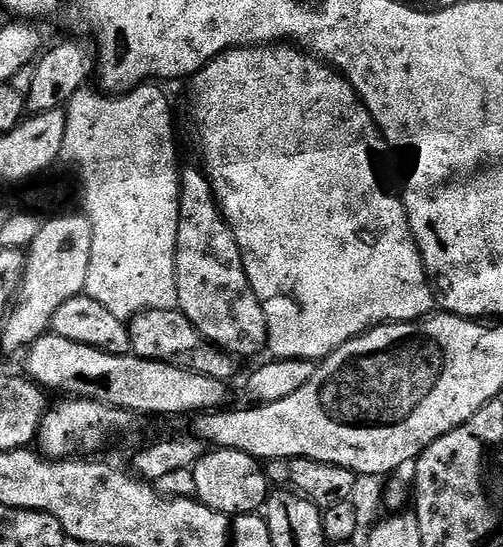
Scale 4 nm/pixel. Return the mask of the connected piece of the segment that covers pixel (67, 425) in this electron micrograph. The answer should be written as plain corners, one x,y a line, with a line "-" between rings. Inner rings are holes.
66,397
61,400
63,403
58,403
49,408
47,410
46,415
42,418
42,424
40,425
40,429
38,430
38,438
36,440
37,446
40,448
41,454
48,459
68,459
71,457
81,456
83,453
90,453
86,451
98,451
102,446
105,445
106,442
109,441
110,438
113,437
117,431
126,431
130,427
130,419
132,419
131,412
123,411
121,407
110,407
107,403
101,403
100,401
96,401
95,399
75,399
73,397

